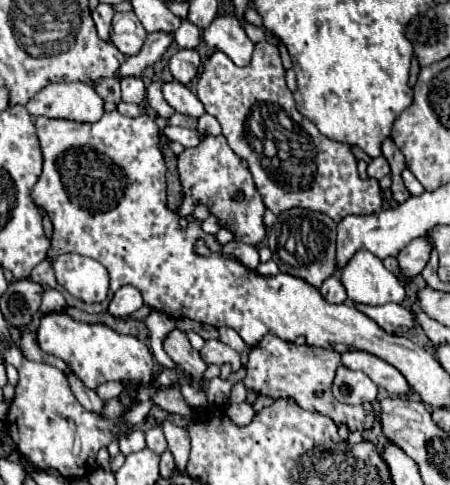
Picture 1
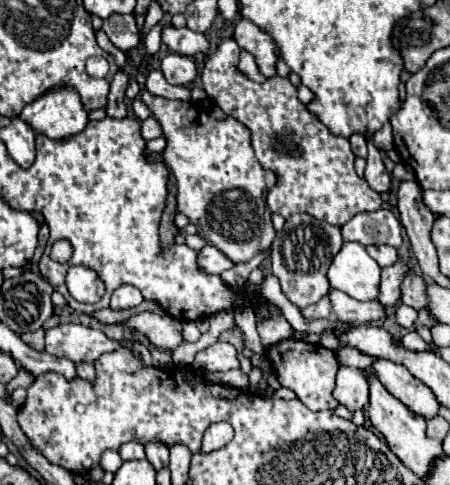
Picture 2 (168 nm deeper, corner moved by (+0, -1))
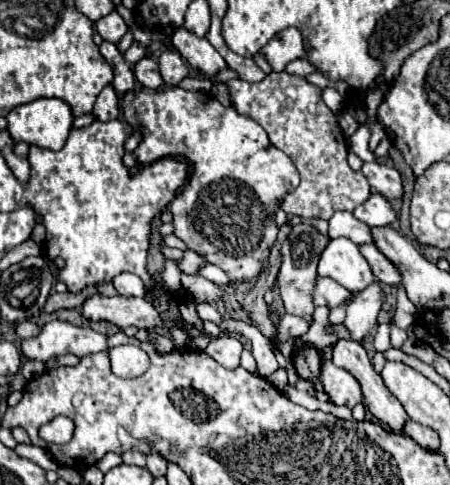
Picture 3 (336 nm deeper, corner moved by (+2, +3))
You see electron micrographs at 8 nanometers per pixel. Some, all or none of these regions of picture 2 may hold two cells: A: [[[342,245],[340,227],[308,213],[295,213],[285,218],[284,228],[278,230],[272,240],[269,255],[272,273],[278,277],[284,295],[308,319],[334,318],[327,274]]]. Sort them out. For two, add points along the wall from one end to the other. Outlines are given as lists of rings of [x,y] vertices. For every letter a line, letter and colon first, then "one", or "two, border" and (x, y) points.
A: two, border (328, 294), (325, 293), (316, 302), (300, 309)

